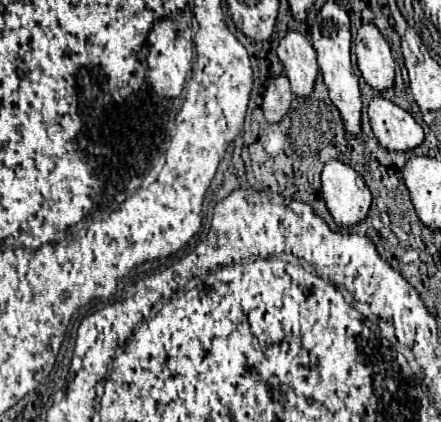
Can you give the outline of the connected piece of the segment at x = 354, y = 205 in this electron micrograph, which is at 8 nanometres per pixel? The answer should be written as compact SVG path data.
M330 160L324 164L322 196L338 226L362 222L372 202L372 194L364 180L342 160Z

